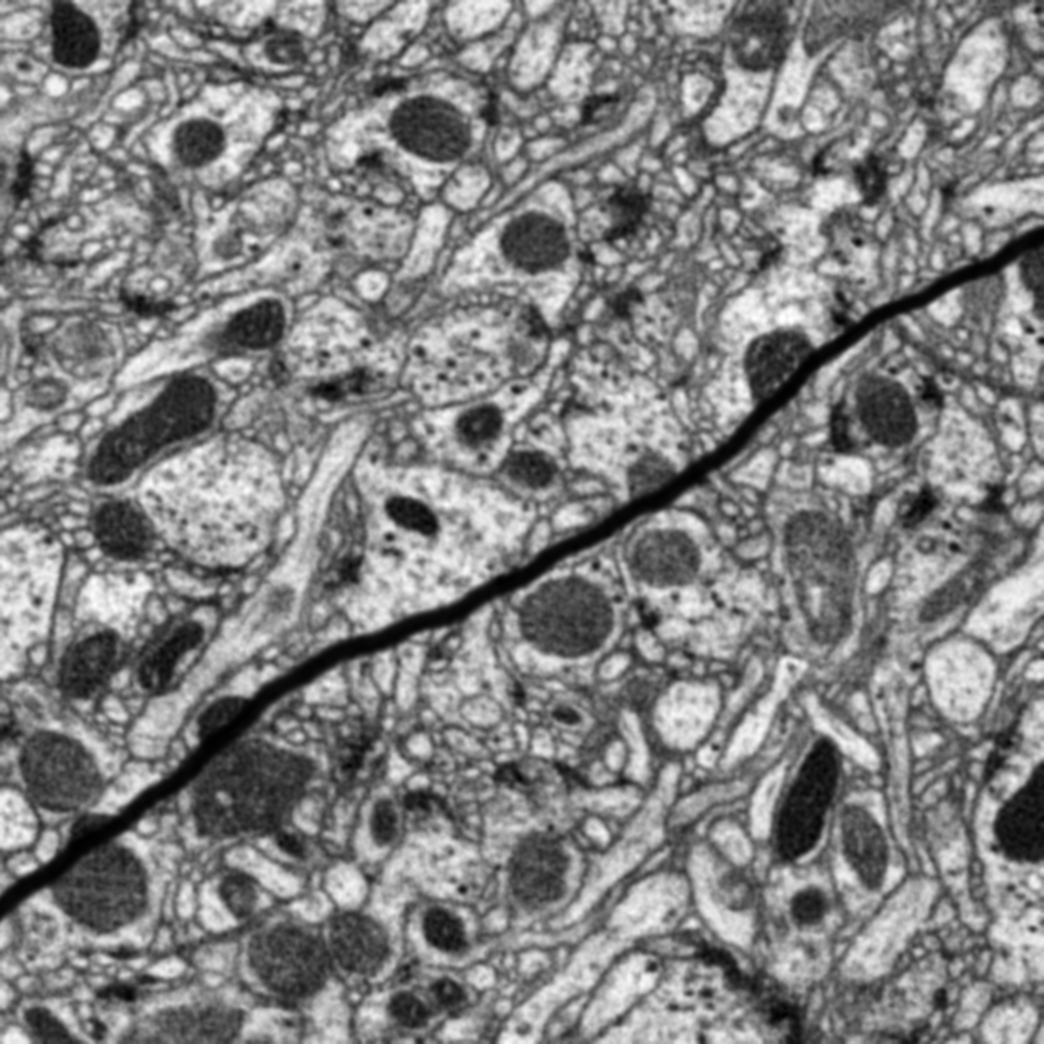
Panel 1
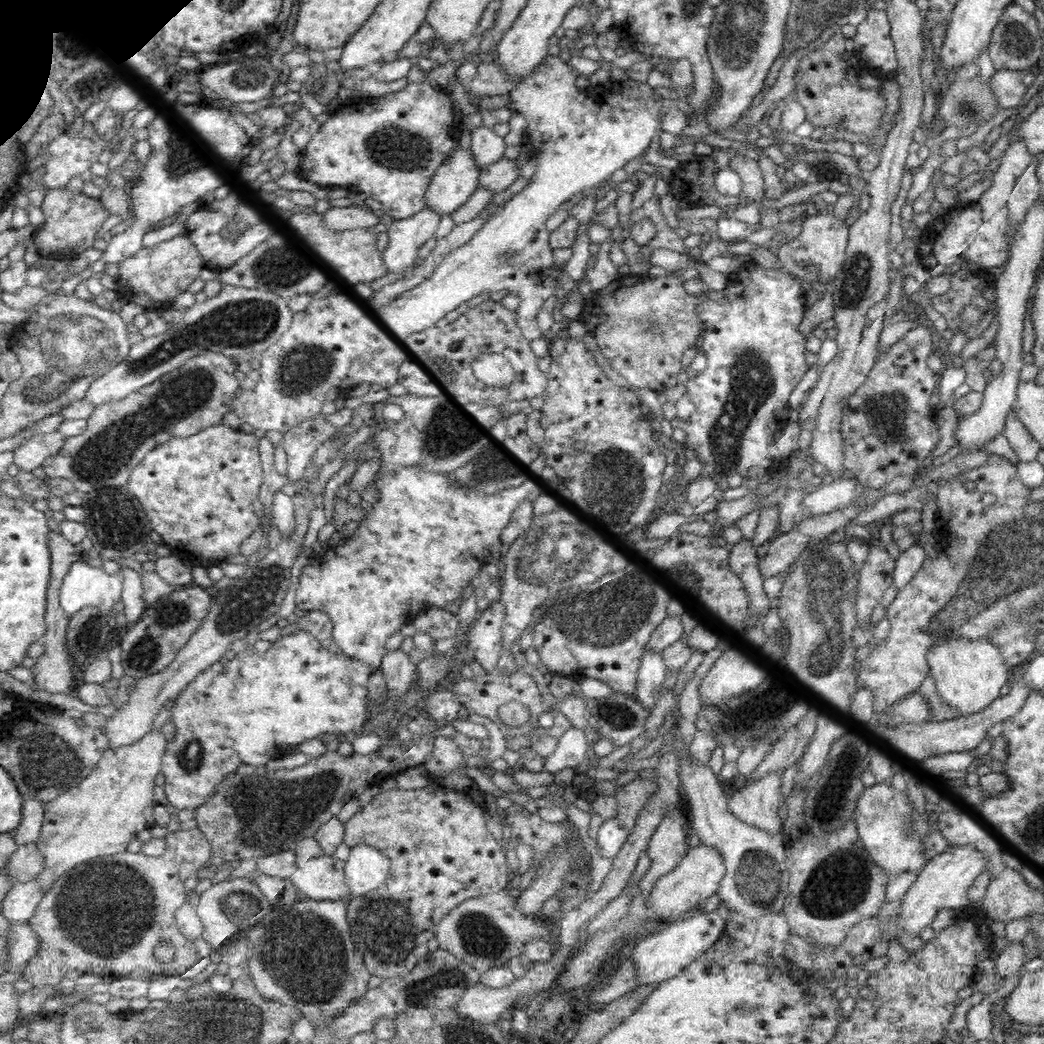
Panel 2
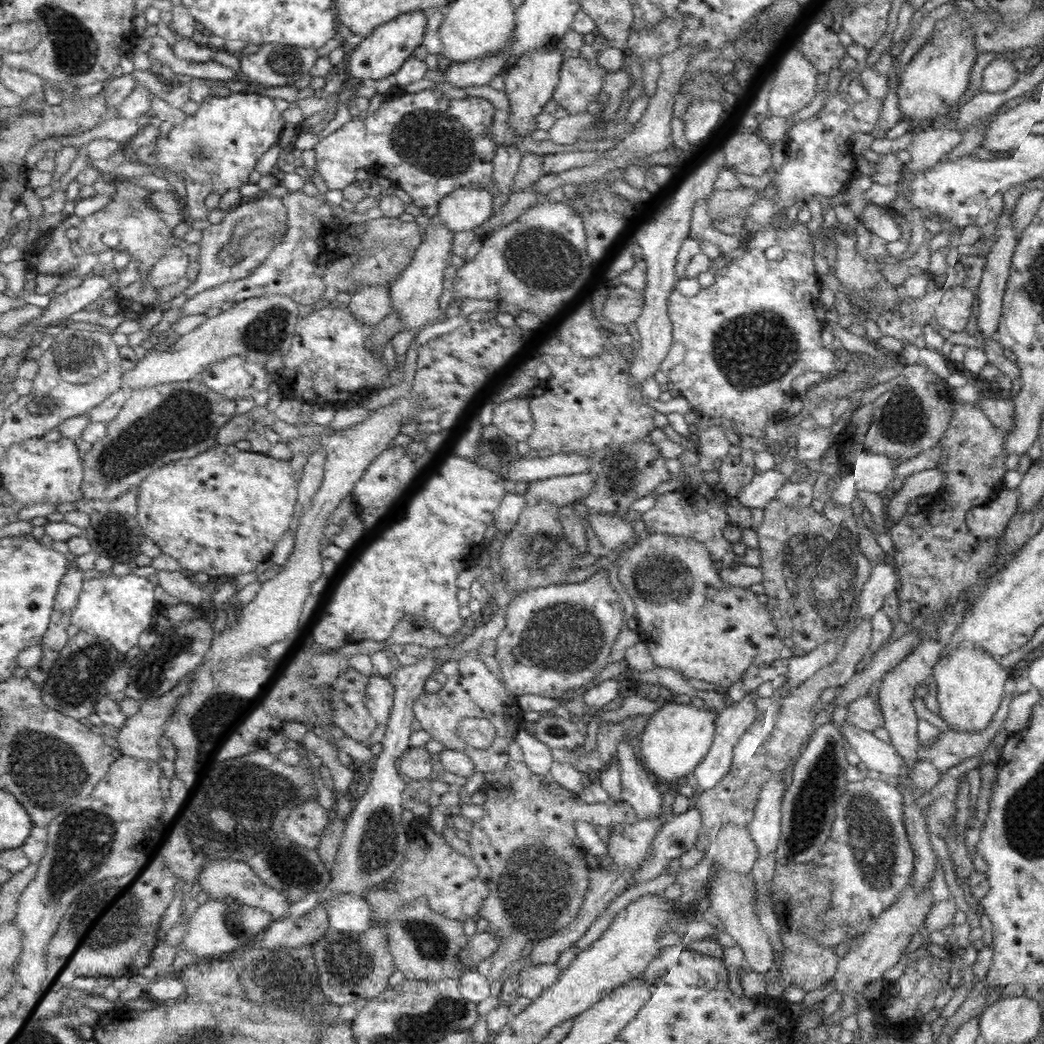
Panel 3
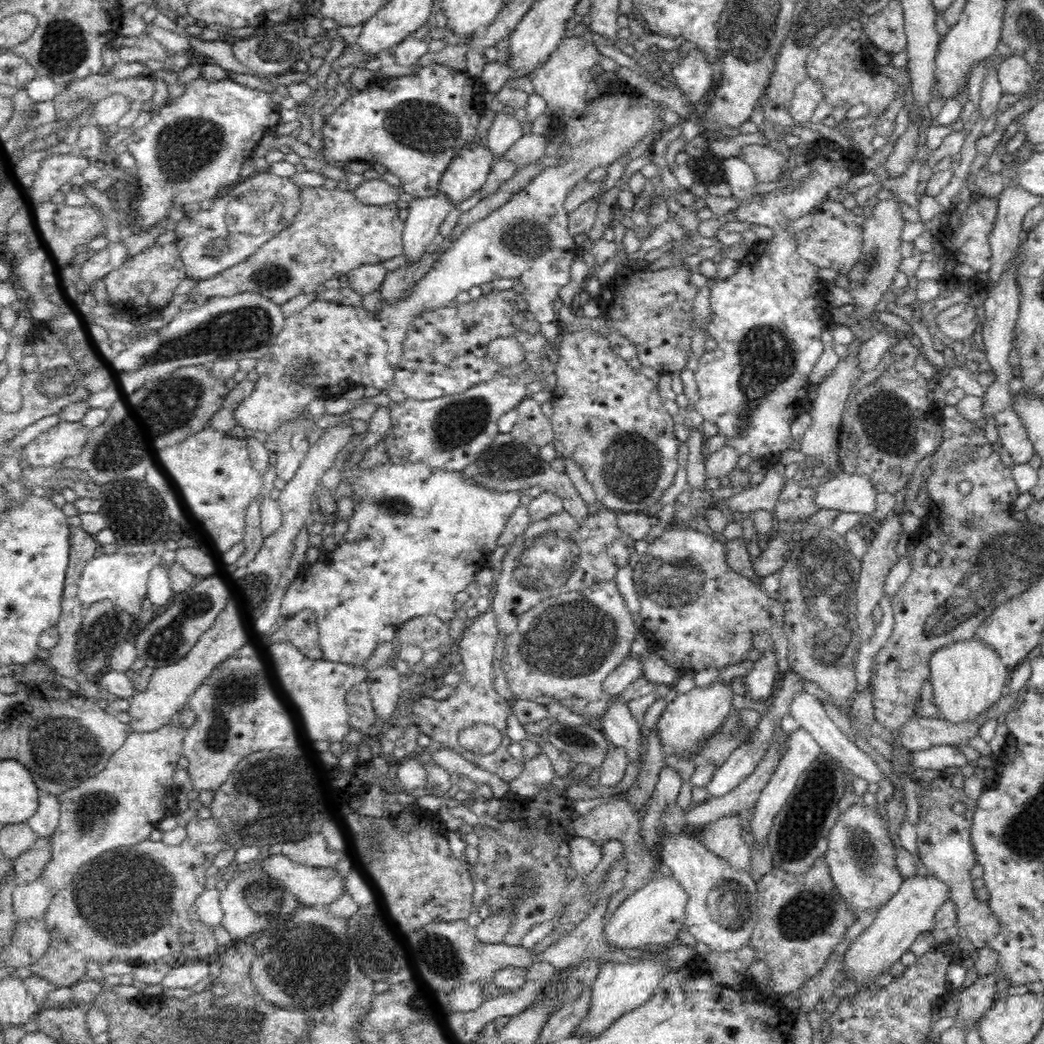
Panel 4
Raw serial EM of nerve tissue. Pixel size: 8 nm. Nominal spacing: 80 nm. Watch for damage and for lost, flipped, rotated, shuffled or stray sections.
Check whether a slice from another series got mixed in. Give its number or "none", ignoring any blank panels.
none

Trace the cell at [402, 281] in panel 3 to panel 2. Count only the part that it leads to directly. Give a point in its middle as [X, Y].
[408, 235]

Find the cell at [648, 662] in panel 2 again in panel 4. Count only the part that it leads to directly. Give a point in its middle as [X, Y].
[621, 732]

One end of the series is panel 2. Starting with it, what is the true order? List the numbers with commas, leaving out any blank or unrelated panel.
2, 4, 1, 3

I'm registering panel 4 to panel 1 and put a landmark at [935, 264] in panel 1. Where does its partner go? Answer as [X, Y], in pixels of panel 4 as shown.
[921, 246]

